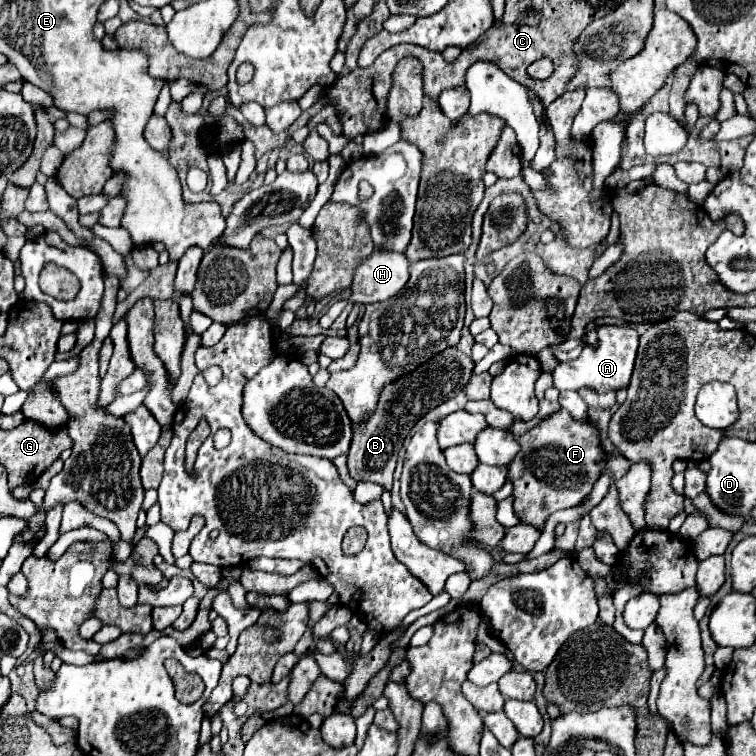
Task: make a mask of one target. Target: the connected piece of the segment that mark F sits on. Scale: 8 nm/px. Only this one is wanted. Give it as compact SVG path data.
M566 410L544 418L526 434L518 436L520 452L508 464L508 480L514 484L512 498L520 524L544 528L550 514L562 508L580 506L606 468L606 454L600 444L600 430L590 420L574 420Z

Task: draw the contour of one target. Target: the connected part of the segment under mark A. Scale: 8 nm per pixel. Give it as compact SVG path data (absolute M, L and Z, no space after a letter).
M602 326L598 328L598 340L600 346L594 350L592 346L584 346L582 354L576 360L558 364L552 370L554 386L558 390L580 390L580 388L592 388L600 394L604 392L618 392L620 388L626 388L632 376L636 348L638 348L638 332L634 328L622 328L622 326Z

